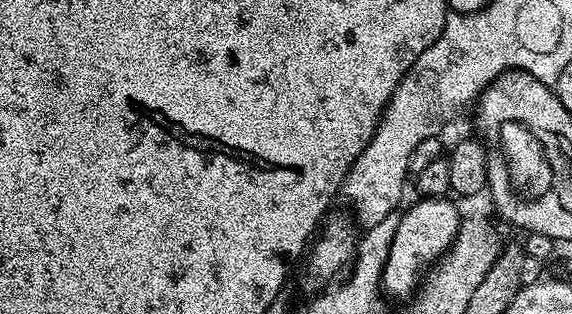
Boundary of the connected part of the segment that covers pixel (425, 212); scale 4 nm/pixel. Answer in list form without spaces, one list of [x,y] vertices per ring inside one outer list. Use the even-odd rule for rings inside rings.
[[[425,197],[416,200],[416,205],[399,218],[399,227],[393,237],[393,243],[389,247],[387,262],[383,268],[382,288],[388,294],[395,297],[410,298],[416,292],[421,281],[422,267],[430,267],[450,249],[459,234],[459,222],[461,213],[455,210],[456,202],[441,197]]]

